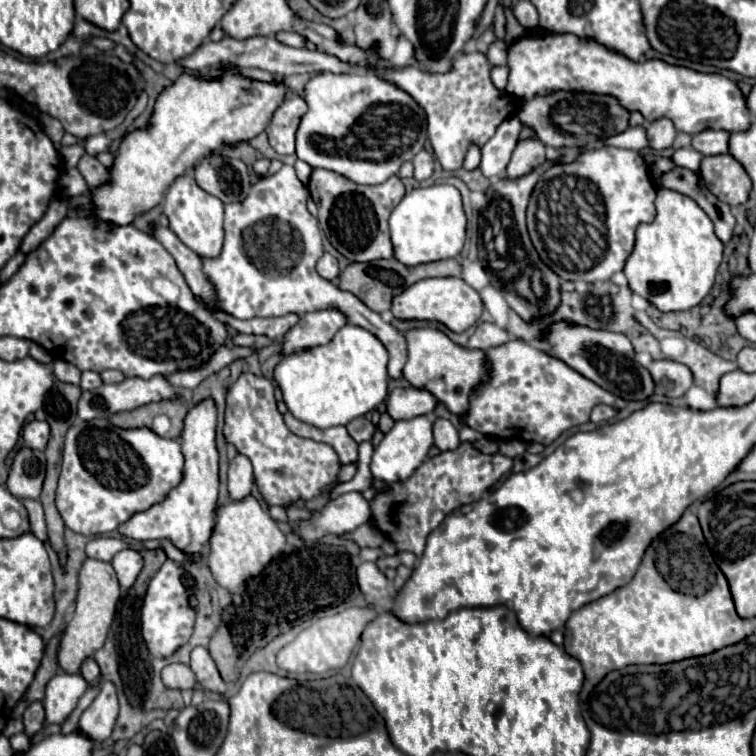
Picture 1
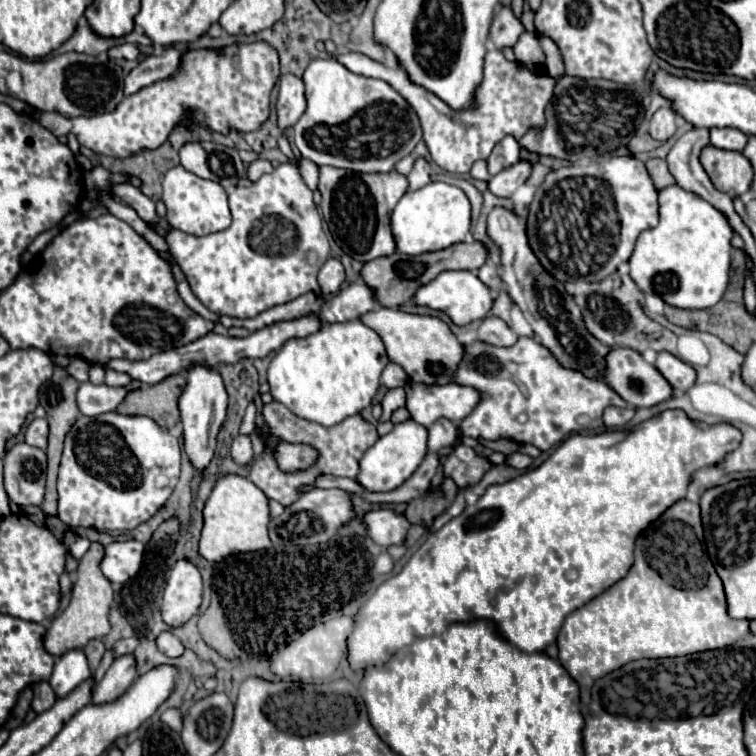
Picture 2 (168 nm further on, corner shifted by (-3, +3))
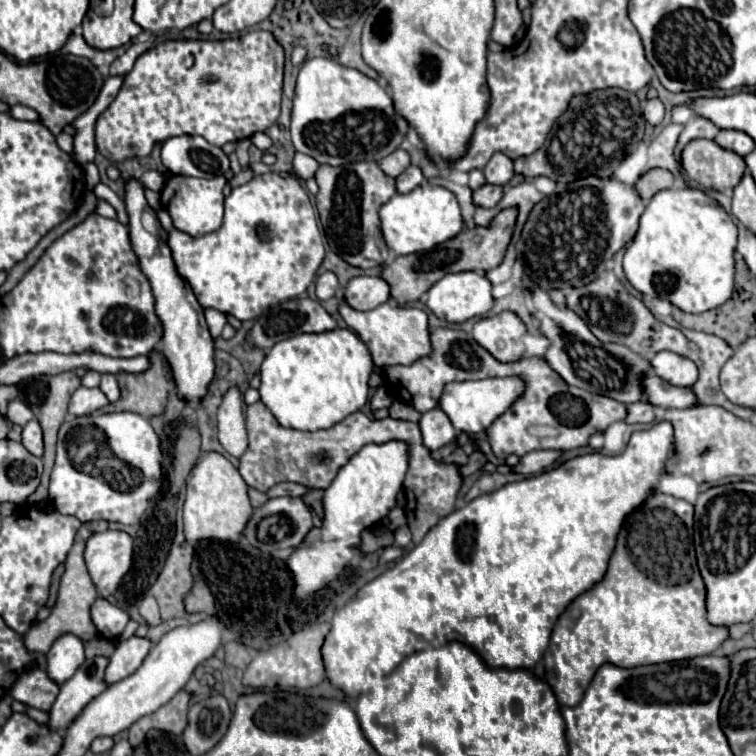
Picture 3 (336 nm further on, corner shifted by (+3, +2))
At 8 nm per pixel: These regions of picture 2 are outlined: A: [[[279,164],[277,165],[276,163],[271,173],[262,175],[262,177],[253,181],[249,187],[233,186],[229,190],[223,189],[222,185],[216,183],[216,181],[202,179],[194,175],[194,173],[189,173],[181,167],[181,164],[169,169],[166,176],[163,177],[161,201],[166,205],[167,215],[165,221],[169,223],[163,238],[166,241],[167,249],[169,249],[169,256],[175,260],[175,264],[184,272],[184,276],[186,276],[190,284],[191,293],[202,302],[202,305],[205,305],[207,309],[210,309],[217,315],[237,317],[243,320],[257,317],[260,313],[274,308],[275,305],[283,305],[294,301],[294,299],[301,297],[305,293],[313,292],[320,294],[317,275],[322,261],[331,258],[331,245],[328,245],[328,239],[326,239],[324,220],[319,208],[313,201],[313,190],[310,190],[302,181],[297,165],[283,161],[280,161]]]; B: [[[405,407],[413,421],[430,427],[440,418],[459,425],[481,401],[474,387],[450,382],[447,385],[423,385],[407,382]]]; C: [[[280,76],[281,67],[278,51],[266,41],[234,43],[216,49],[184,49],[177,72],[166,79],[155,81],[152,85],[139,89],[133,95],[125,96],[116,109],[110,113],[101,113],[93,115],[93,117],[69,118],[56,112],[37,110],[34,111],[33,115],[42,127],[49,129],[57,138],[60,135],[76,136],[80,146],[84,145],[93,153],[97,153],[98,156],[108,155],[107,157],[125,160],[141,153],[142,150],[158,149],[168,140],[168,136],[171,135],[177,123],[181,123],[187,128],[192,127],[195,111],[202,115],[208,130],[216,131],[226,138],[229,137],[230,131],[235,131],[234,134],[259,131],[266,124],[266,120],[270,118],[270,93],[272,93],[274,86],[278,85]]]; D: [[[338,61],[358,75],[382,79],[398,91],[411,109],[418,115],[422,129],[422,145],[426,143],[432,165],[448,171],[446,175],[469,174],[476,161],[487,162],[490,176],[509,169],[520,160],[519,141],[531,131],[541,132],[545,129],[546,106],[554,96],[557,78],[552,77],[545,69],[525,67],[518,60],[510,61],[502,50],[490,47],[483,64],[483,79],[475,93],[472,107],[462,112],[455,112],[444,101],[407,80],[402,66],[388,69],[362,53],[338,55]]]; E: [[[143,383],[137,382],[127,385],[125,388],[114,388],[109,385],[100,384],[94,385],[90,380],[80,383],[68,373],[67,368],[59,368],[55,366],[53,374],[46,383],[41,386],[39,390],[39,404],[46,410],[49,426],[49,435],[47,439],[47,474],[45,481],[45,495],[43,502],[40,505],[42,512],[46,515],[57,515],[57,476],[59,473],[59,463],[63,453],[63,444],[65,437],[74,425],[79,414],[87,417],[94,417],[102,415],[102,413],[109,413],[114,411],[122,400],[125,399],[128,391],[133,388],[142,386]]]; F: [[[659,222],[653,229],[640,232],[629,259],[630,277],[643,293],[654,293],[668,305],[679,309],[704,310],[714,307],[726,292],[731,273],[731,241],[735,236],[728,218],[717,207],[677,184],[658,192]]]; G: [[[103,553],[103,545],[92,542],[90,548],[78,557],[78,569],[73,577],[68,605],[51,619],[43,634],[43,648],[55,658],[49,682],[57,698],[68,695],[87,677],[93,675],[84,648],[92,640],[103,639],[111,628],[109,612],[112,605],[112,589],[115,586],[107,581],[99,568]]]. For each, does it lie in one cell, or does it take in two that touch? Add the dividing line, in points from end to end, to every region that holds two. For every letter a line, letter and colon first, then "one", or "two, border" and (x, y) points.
A: two, border (227, 190), (226, 199), (231, 216), (227, 227), (199, 236), (174, 226), (169, 226)
B: one
C: one
D: two, border (518, 142), (512, 136), (507, 135), (493, 148), (486, 159), (487, 161)
E: two, border (81, 383), (75, 393), (75, 403), (79, 413)
F: one
G: two, border (83, 649), (81, 647), (70, 648), (55, 658)

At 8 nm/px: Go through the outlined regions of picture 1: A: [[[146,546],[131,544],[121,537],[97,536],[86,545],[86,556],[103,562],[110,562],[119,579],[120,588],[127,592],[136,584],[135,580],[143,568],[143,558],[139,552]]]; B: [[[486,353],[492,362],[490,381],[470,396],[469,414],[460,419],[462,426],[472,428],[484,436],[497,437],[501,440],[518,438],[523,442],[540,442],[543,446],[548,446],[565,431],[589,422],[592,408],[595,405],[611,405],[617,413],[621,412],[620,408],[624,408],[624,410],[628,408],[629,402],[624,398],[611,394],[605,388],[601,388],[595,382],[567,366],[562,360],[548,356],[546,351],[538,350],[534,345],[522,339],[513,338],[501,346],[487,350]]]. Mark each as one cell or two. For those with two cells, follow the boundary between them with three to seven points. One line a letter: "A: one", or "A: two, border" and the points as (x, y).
A: two, border (138, 552), (130, 548), (121, 549), (110, 560), (111, 562)
B: one

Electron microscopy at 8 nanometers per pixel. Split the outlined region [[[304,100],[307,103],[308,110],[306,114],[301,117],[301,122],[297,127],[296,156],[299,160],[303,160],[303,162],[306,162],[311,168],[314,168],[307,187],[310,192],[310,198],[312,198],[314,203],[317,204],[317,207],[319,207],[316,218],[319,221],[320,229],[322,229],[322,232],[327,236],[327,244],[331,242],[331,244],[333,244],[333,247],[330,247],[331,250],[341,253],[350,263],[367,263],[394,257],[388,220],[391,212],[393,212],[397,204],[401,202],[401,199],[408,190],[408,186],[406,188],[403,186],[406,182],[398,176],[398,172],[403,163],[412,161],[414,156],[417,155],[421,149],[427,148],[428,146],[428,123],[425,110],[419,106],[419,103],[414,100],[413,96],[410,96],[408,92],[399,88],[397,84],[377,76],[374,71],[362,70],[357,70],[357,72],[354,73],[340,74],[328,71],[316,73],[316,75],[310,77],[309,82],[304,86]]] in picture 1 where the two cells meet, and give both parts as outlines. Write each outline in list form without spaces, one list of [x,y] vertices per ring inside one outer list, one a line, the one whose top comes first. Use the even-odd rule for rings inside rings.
[[[374,71],[354,73],[320,72],[311,76],[304,86],[308,110],[301,117],[296,132],[296,156],[311,168],[333,171],[361,185],[383,184],[398,175],[403,163],[412,161],[428,146],[428,123],[425,110],[413,96],[397,84],[377,76]]]
[[[314,169],[312,172],[307,187],[310,198],[319,207],[316,218],[320,229],[327,236],[327,244],[333,244],[331,250],[341,253],[350,263],[394,257],[388,220],[408,190],[408,186],[403,186],[405,180],[395,175],[383,184],[361,185],[333,171]]]

